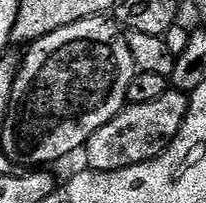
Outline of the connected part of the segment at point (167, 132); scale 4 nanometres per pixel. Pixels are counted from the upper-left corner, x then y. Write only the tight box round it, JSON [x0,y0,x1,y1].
[84,89,190,171]

